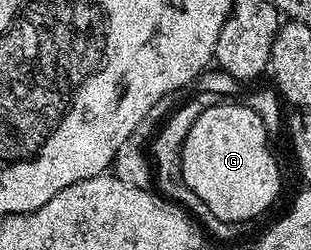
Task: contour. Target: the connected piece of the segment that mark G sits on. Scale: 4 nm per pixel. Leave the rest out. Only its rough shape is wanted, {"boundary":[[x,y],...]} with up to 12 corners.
{"boundary":[[247,104],[206,106],[183,180],[219,220],[257,218],[281,190]]}

